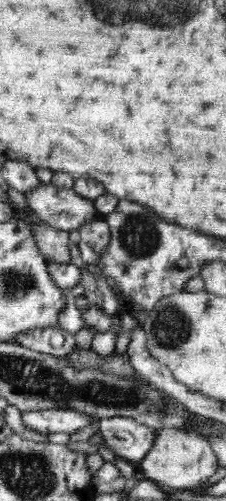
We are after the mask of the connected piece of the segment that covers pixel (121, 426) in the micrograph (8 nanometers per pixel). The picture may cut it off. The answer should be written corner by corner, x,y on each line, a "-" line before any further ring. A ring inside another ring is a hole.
112,416
101,418
100,432
116,456
141,462
155,444
157,429
141,424
135,418

